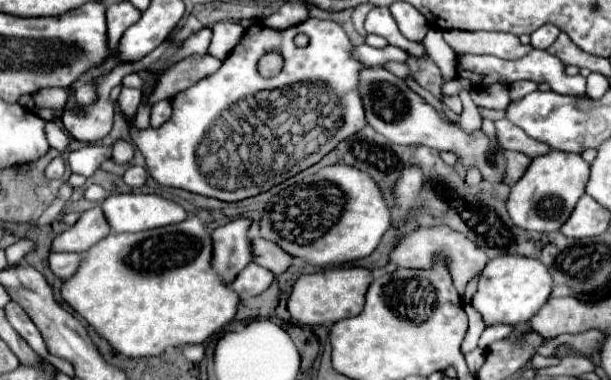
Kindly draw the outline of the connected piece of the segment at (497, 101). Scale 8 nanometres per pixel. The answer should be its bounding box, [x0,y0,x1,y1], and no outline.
[471,82,509,110]

